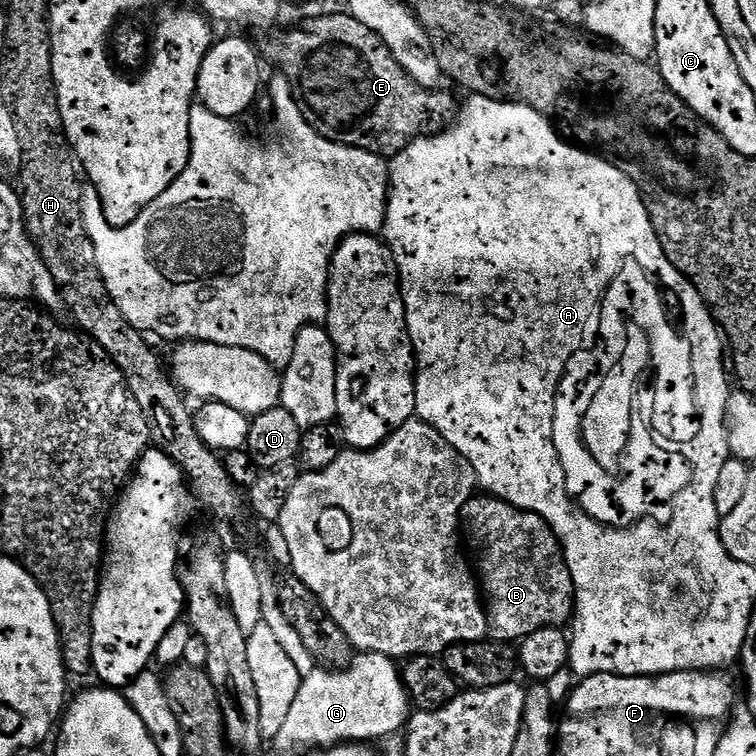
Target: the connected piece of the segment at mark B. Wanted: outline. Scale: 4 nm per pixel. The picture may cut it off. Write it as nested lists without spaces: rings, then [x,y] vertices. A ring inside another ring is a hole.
[[[476,494],[466,502],[460,512],[463,535],[469,553],[480,556],[478,580],[482,585],[482,596],[488,614],[488,636],[496,642],[519,642],[534,630],[558,628],[567,625],[576,607],[574,578],[564,560],[564,547],[552,532],[552,527],[538,514],[516,508],[491,494]]]

